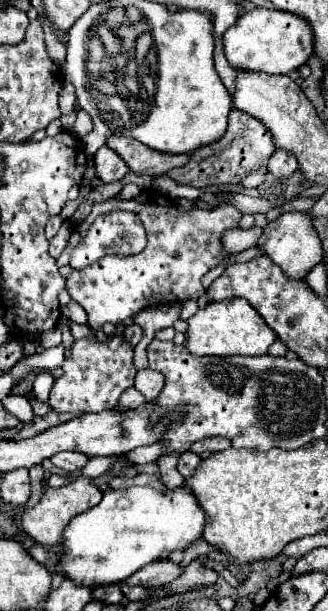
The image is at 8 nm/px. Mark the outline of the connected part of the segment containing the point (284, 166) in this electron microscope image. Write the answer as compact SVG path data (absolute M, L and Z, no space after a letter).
M276 148L274 154L268 158L268 170L274 174L276 180L286 180L298 168L298 160L294 154L286 152L284 148Z

